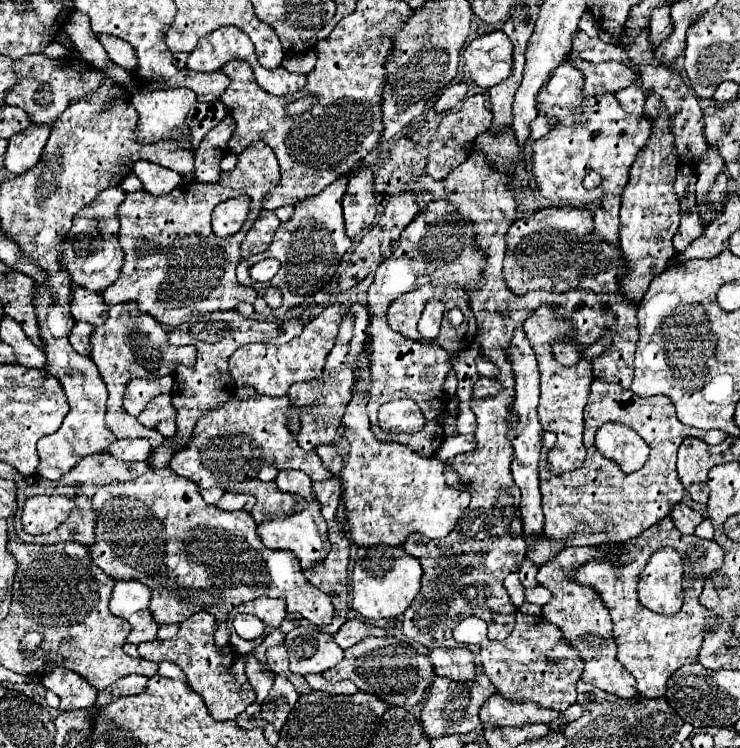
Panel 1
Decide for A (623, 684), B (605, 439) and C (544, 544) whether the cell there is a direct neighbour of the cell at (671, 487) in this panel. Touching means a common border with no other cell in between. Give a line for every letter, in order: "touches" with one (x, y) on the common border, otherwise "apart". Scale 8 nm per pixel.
A: touches (587, 545)
B: touches (614, 460)
C: touches (556, 537)

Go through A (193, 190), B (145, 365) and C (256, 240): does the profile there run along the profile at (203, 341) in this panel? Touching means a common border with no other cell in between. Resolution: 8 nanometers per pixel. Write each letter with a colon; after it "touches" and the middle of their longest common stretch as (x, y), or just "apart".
A: touches (217, 311)
B: touches (182, 346)
C: apart

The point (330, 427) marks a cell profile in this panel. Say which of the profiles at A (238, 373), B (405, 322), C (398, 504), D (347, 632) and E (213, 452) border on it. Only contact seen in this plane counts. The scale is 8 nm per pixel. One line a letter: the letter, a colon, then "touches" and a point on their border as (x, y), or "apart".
A: touches (325, 357)
B: apart
C: touches (350, 399)
D: apart
E: touches (302, 447)

